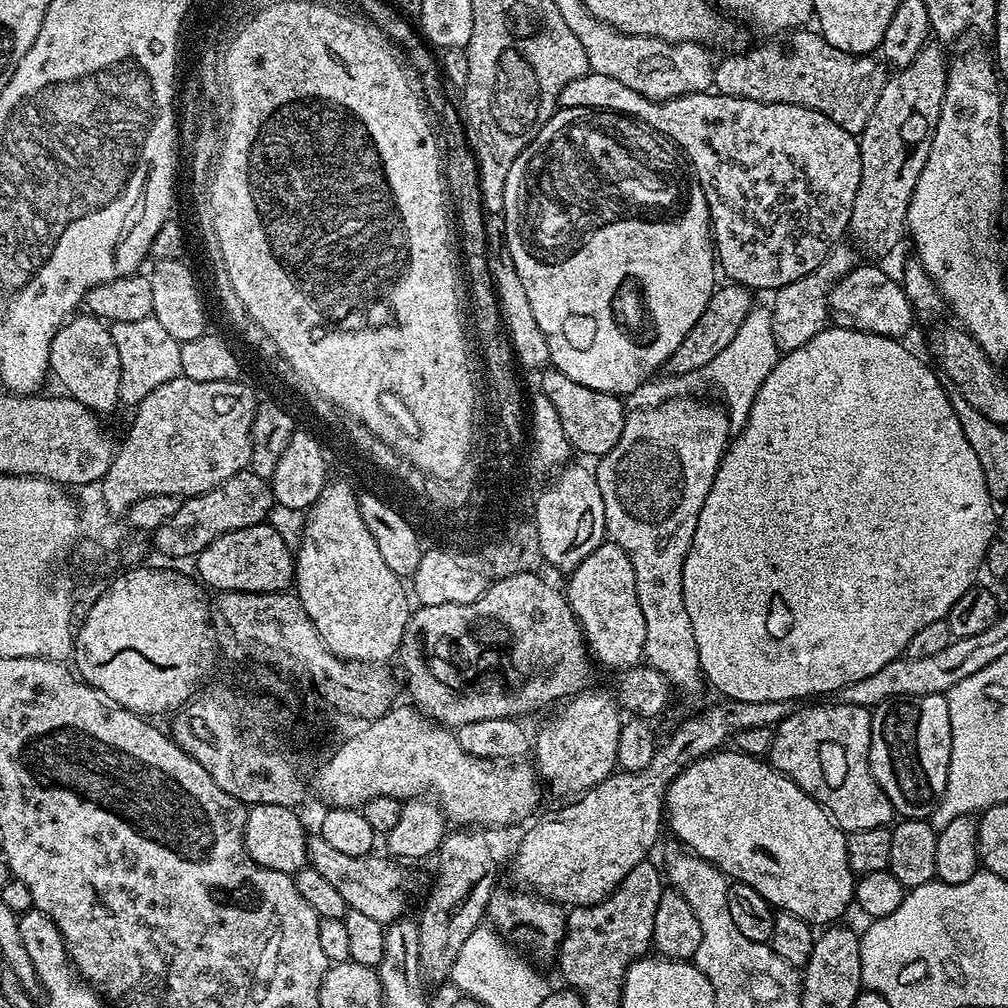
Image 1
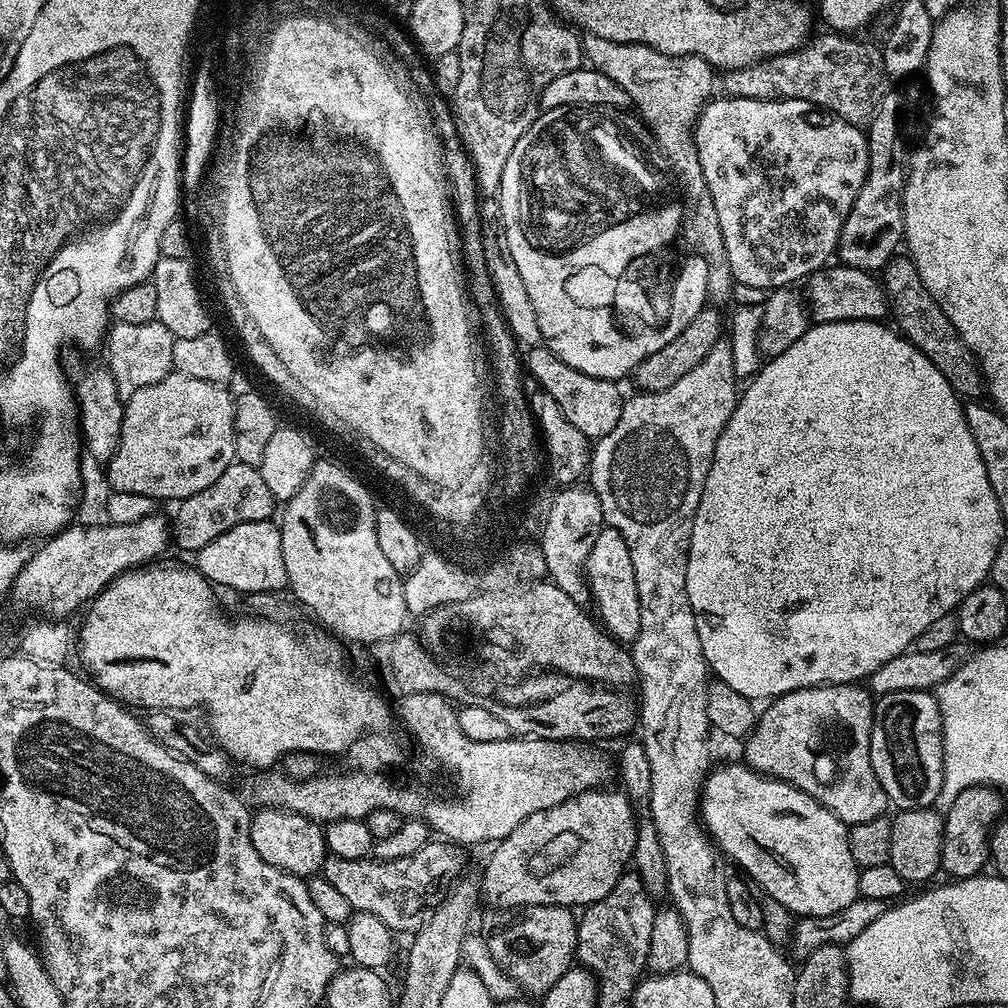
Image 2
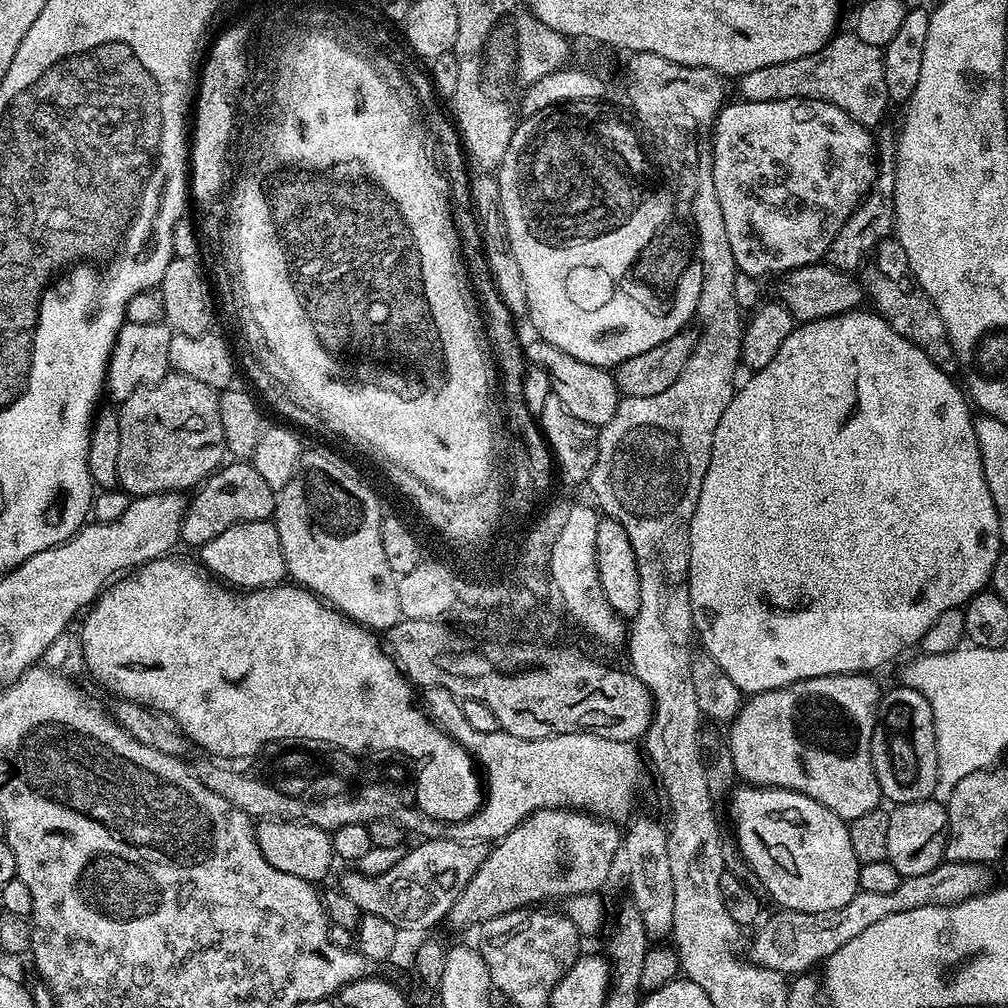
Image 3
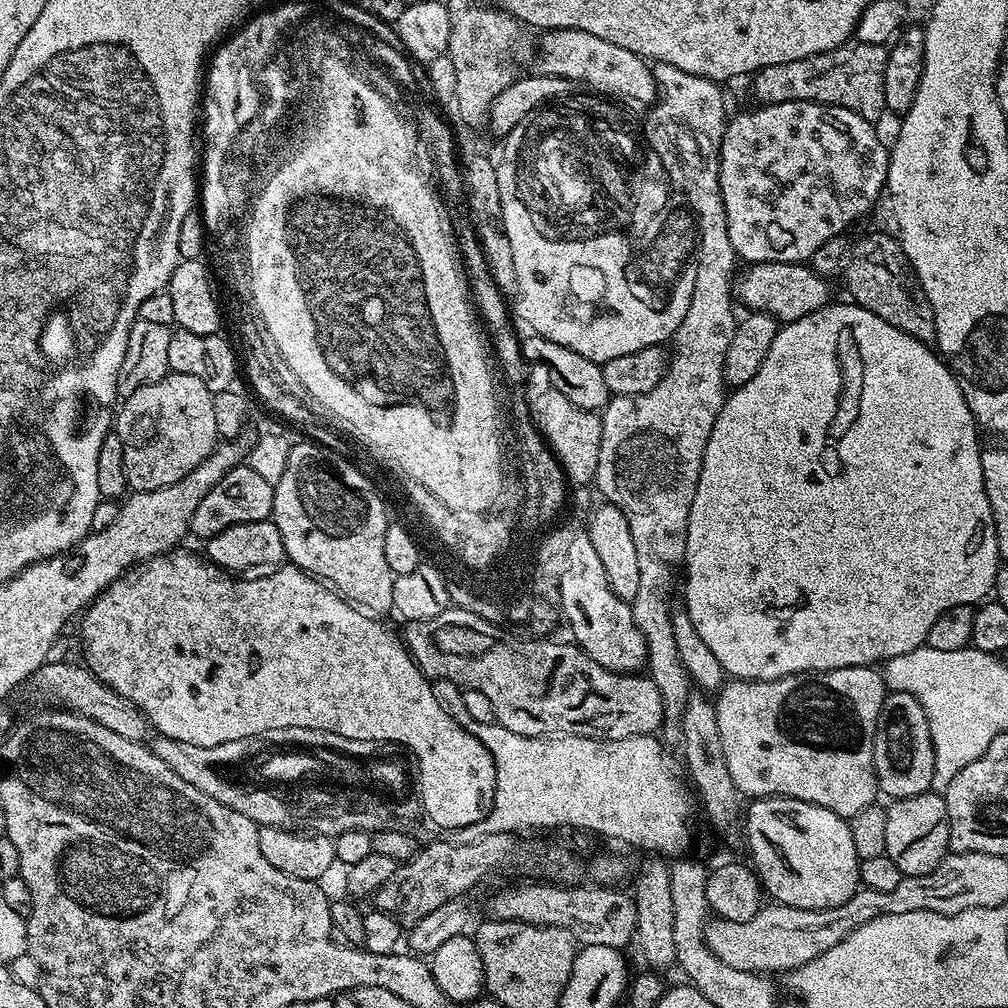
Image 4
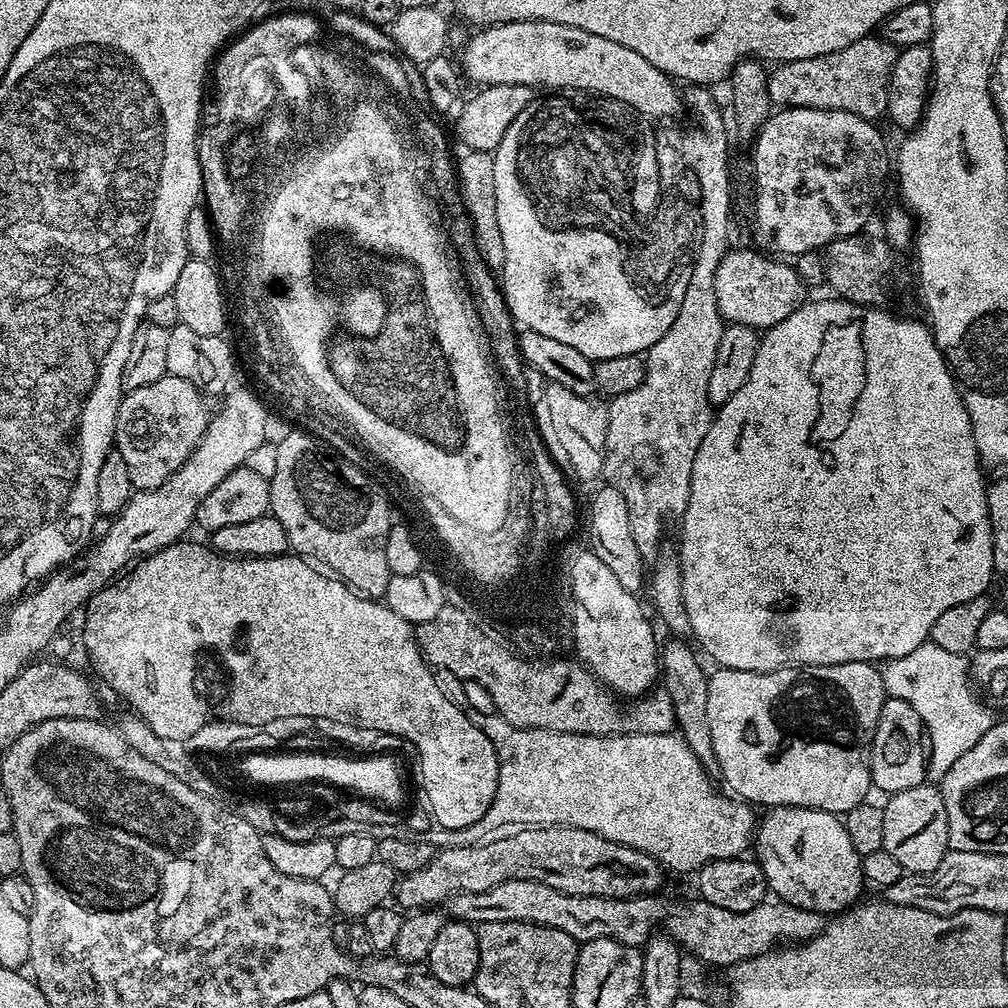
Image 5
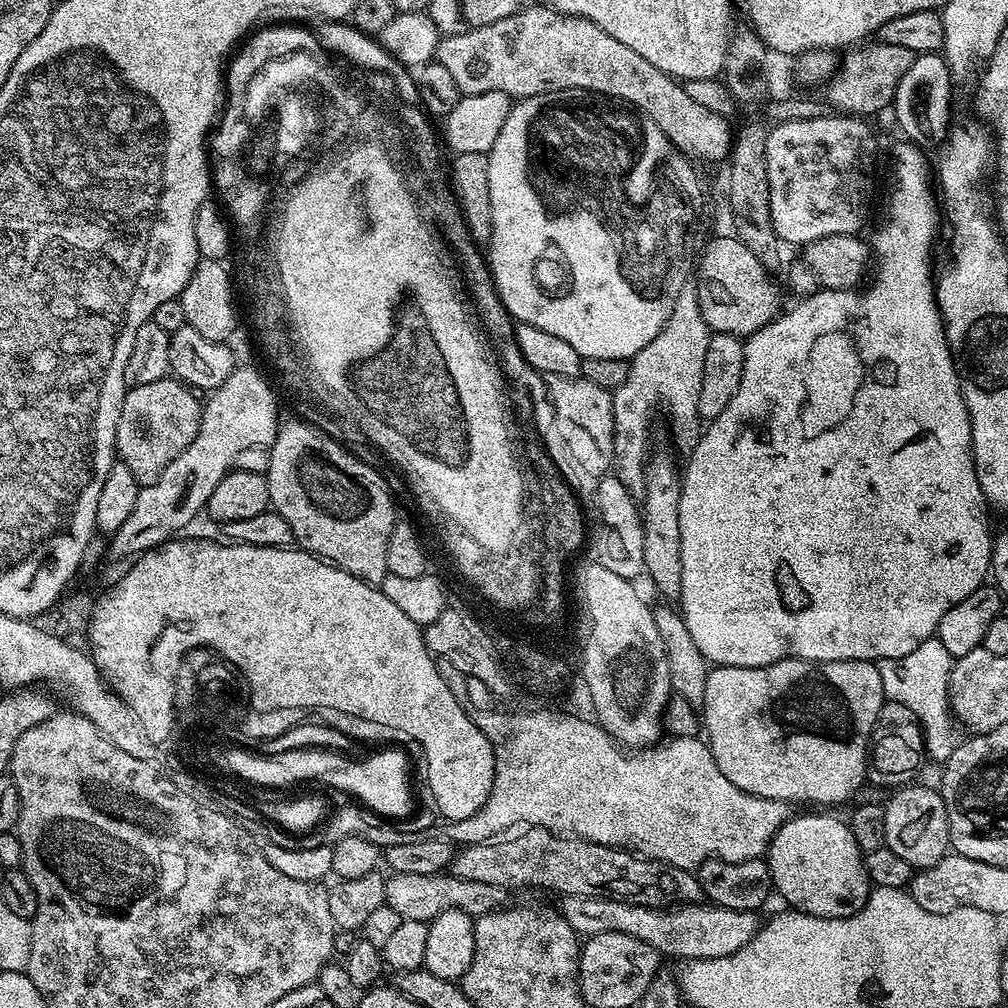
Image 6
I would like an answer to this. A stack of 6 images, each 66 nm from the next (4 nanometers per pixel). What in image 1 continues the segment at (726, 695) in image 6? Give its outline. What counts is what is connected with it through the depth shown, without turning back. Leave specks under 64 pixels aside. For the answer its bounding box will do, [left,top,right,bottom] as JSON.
[770,702,894,833]

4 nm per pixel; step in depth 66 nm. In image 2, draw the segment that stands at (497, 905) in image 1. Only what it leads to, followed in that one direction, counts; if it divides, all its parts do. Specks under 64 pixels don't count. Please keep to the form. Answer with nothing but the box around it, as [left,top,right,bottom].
[483,905,578,998]

